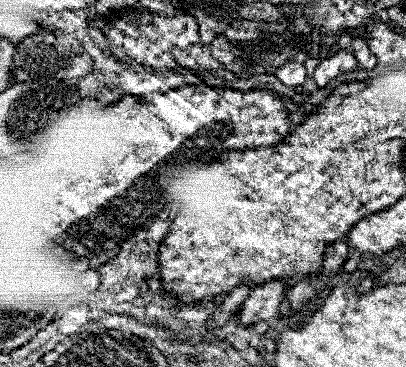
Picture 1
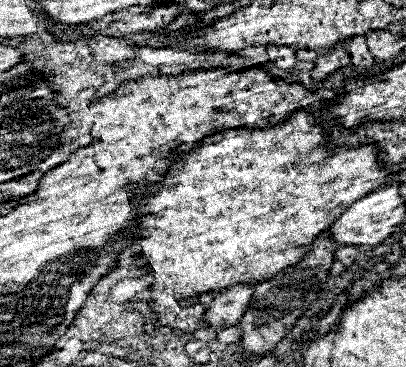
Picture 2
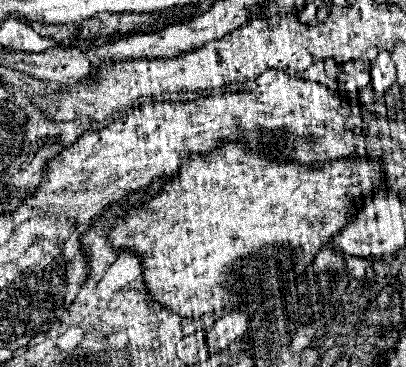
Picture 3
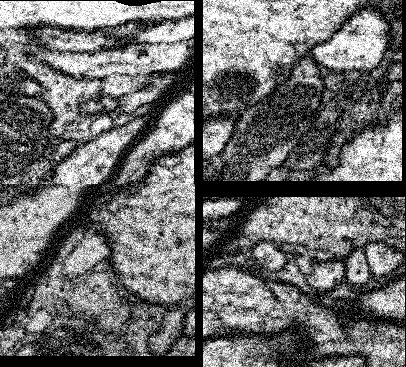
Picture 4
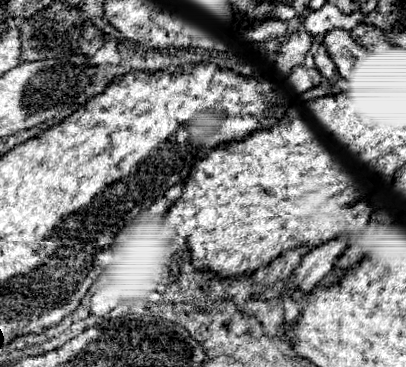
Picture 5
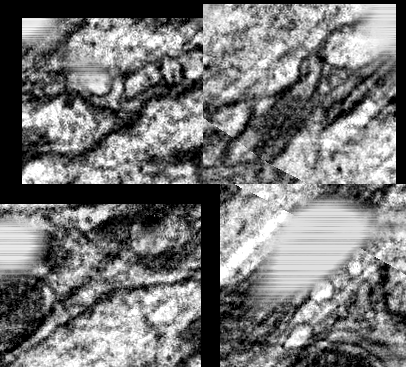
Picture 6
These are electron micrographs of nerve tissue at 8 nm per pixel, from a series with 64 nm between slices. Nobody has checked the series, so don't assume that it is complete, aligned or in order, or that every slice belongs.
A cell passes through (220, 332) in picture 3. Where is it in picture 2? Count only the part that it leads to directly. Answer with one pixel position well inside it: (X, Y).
(229, 307)

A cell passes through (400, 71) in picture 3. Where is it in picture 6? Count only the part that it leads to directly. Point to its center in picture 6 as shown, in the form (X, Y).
(197, 62)

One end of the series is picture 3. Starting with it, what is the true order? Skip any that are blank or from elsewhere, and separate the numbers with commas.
3, 4, 2, 6, 1, 5

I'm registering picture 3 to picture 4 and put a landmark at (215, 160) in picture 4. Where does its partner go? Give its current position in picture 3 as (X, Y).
(241, 341)

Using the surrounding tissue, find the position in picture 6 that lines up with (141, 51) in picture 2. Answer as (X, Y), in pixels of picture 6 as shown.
(134, 262)

